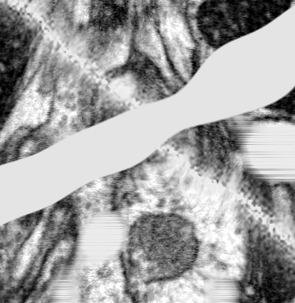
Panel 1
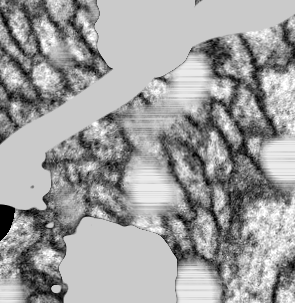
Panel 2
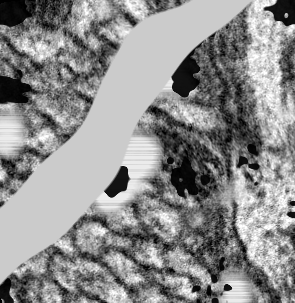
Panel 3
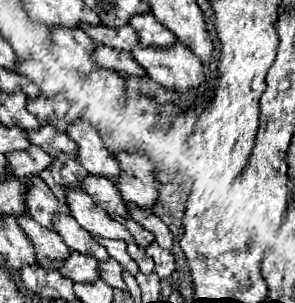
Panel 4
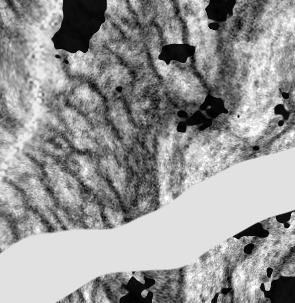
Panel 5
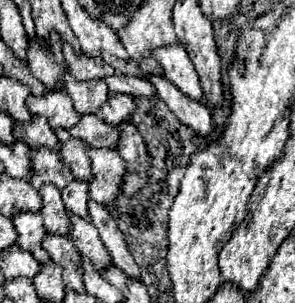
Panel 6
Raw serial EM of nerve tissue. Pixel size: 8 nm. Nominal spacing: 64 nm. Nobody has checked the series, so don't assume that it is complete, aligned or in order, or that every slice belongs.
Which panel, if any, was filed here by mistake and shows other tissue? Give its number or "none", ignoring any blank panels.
1

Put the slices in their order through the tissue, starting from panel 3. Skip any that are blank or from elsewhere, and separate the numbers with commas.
3, 6, 5, 4, 2

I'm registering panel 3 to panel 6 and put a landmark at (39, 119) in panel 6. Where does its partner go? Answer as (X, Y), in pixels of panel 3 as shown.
(36, 155)

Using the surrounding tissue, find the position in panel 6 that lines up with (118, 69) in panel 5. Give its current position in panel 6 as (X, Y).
(131, 109)

